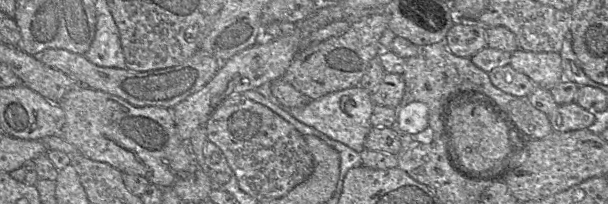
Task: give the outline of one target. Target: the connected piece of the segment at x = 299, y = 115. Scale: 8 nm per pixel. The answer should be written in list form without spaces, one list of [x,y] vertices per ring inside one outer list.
[[[354,86],[338,92],[329,93],[318,99],[313,99],[303,108],[285,108],[273,97],[271,102],[280,106],[300,122],[311,126],[333,140],[339,141],[360,153],[364,147],[365,138],[371,129],[371,114],[374,107],[372,94],[362,87]]]

